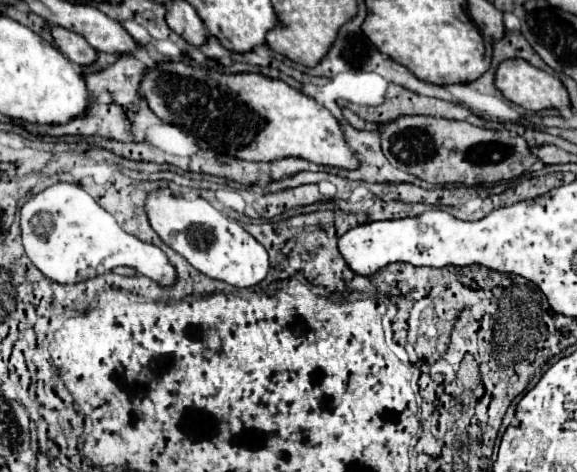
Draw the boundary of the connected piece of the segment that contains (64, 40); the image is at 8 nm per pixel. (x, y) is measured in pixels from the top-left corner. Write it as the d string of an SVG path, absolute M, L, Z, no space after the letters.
M49 25L49 31L55 39L55 45L69 61L73 61L77 65L89 65L95 61L97 51L81 35L73 33L65 27L57 27L57 25Z

